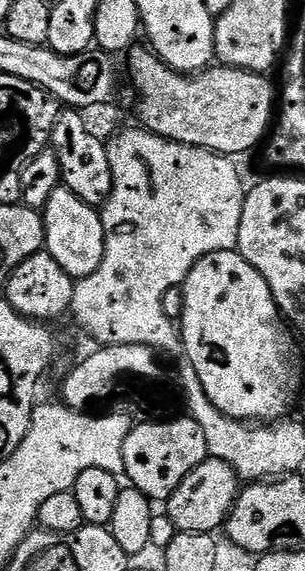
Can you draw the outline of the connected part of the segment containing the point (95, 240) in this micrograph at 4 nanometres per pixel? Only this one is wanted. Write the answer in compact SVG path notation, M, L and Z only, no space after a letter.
M60 187L56 191L52 191L52 199L48 199L42 219L46 225L45 252L50 253L52 259L56 259L56 263L60 263L60 267L64 267L64 271L69 277L81 279L92 275L96 271L96 267L100 267L100 263L104 259L106 232L102 214L95 206L84 203L84 199L80 199L72 190Z

